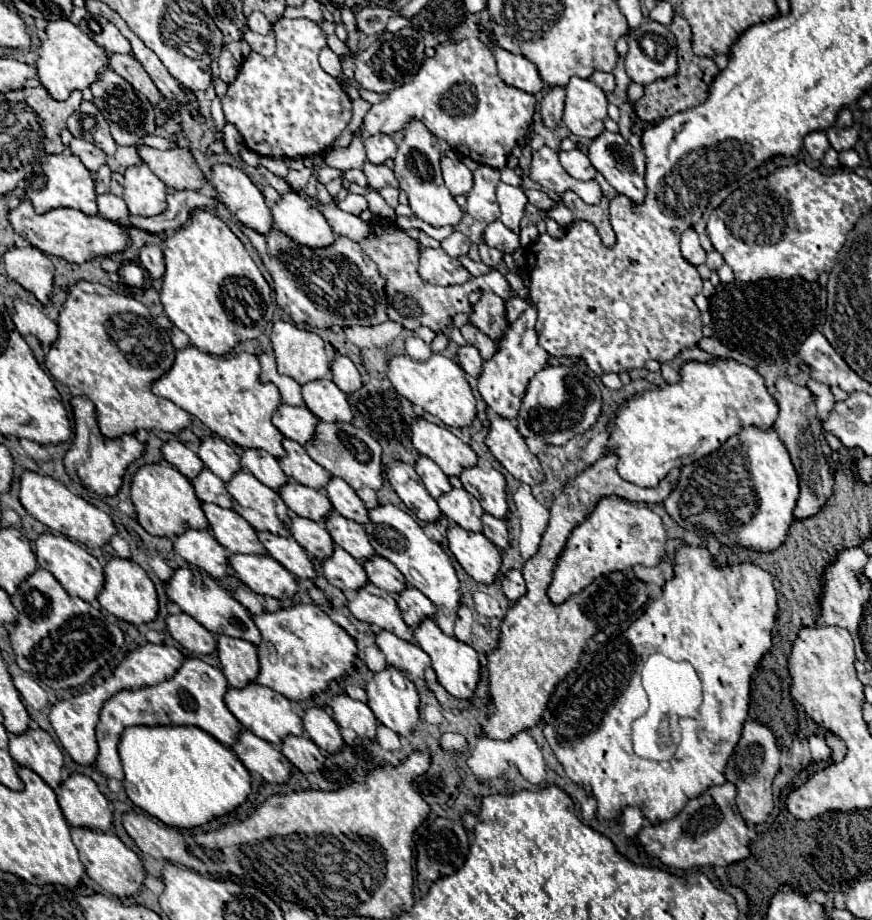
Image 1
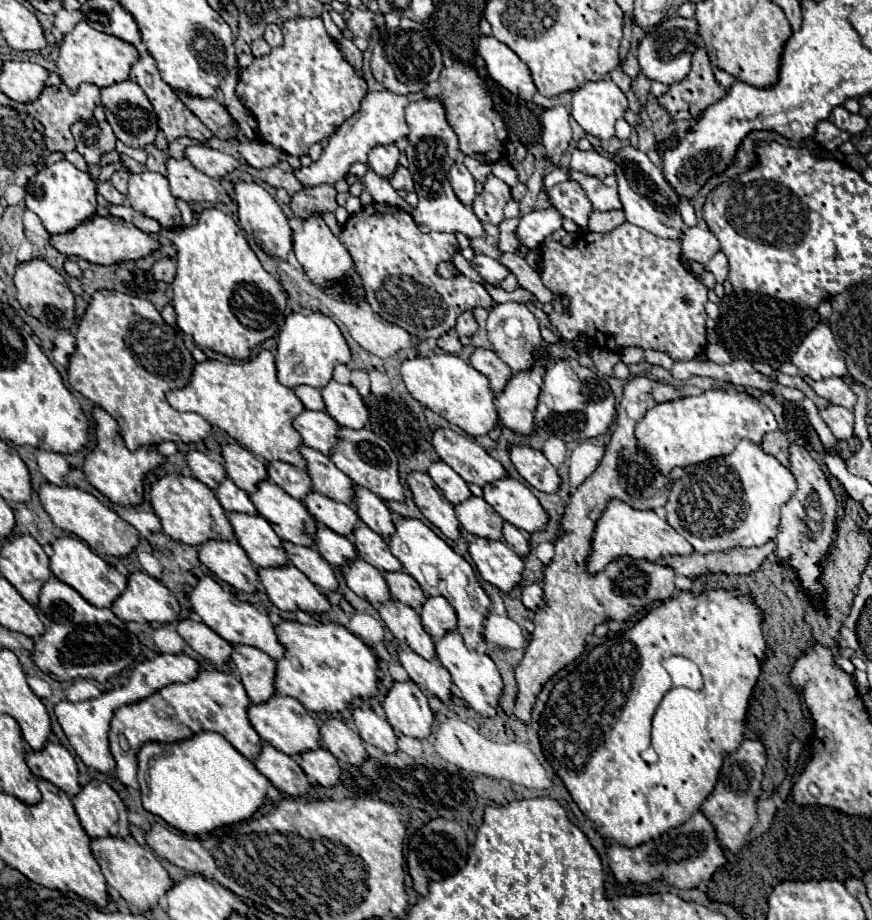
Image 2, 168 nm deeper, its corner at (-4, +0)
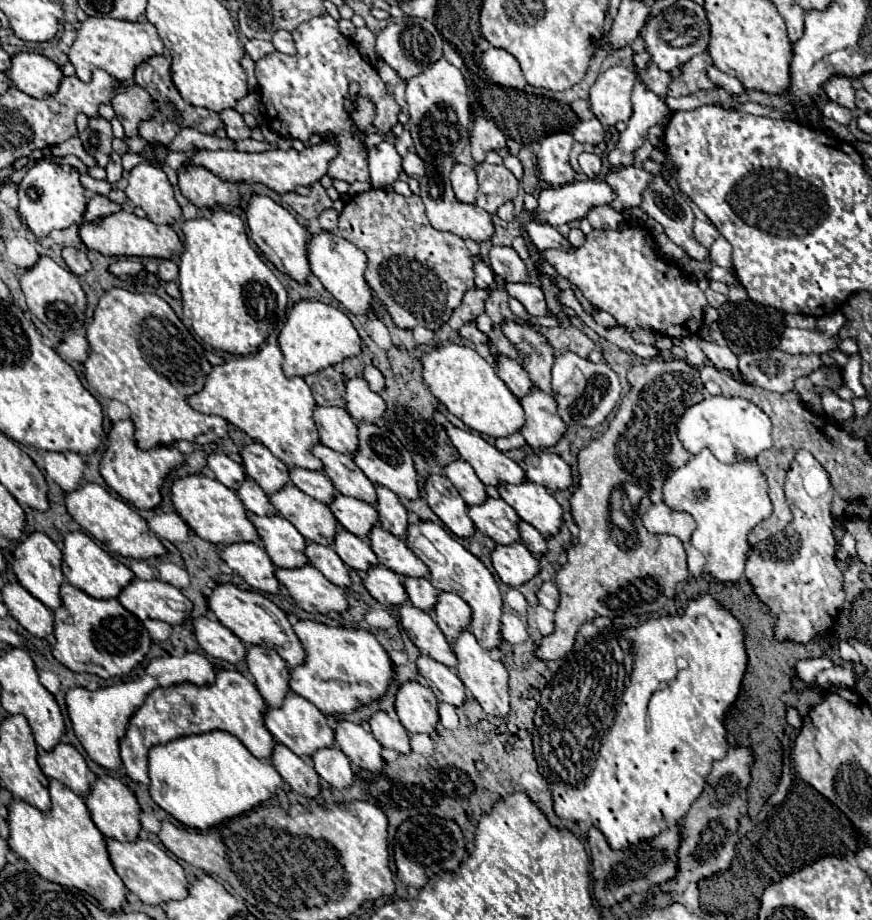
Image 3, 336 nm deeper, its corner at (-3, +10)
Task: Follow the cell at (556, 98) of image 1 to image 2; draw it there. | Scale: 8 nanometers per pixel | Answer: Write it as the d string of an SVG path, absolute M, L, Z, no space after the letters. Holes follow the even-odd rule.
M564 106L550 108L542 114L542 144L546 148L546 158L552 164L558 164L562 154L568 150L572 142L572 128L570 128L570 112Z

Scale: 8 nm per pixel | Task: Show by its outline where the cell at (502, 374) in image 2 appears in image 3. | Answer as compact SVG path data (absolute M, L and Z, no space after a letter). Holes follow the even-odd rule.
M497 354L497 358L495 358L495 372L517 398L525 396L529 392L529 388L533 388L533 384L529 380L527 372L523 370L523 366L517 360L509 358L509 356Z

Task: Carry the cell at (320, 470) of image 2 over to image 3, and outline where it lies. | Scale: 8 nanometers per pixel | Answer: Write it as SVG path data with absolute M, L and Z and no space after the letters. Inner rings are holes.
M315 444L311 448L311 454L317 456L323 462L323 472L331 478L335 490L339 494L375 504L375 486L363 472L355 466L349 454L335 452L323 444Z

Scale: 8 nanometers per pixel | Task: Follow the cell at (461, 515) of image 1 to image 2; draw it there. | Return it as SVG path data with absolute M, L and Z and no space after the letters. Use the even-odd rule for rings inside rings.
M472 496L470 500L456 506L456 516L464 530L474 536L488 538L488 540L502 540L502 524L504 520L500 514L488 506L484 498Z

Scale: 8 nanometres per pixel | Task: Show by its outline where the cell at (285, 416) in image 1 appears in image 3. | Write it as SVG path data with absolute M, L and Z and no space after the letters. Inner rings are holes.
M317 406L313 412L321 442L341 454L351 454L357 448L357 426L345 408Z

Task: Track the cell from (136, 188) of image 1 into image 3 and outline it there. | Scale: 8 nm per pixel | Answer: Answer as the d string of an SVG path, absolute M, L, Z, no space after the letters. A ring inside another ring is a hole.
M137 164L131 170L125 194L133 206L143 208L155 224L175 224L181 220L181 206L175 200L175 190L159 166Z

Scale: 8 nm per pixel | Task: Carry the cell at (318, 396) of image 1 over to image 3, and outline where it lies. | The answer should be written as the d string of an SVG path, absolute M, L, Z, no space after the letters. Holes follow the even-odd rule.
M363 378L345 380L345 410L359 422L377 422L385 412L385 402L371 392Z

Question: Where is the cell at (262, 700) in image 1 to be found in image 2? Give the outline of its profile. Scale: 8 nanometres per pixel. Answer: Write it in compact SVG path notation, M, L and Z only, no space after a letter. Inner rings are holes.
M276 694L274 698L270 698L264 704L252 704L248 714L250 714L250 722L252 722L254 730L260 734L260 738L288 756L298 756L302 752L316 750L322 746L320 744L320 728L318 728L316 720L296 698Z

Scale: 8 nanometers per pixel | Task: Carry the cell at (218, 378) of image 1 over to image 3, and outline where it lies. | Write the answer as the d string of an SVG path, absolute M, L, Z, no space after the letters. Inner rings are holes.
M263 344L253 356L239 356L225 364L213 366L207 374L203 390L187 398L189 406L201 414L215 414L225 418L249 434L255 442L265 444L275 458L287 466L301 466L307 470L321 470L323 464L309 448L319 442L313 422L313 408L317 406L309 386L303 378L287 378L281 370L283 354L277 344Z

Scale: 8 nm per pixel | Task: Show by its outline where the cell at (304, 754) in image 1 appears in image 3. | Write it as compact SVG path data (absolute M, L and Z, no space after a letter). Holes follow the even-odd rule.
M321 748L311 756L311 764L315 772L327 780L333 788L347 788L353 780L353 770L349 766L349 758L337 748Z

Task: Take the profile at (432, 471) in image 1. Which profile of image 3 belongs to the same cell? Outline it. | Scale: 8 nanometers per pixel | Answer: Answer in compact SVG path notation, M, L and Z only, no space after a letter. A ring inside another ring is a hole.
M453 460L443 466L443 474L451 480L451 484L457 488L461 498L471 504L481 504L487 498L483 482L477 478L473 468L465 460Z

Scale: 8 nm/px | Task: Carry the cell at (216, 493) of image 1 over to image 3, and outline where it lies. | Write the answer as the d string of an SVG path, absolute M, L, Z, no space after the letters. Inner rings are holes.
M245 478L241 482L237 496L239 496L241 504L245 506L245 510L249 510L257 516L273 516L275 514L271 502L269 502L269 496L251 478Z

